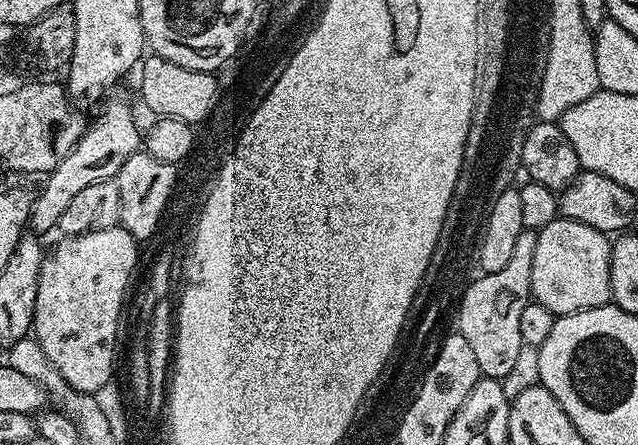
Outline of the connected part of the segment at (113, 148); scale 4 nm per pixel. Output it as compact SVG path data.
M124 100L110 101L101 110L100 117L85 127L82 138L76 143L74 150L70 150L70 154L66 154L66 158L58 162L53 172L47 173L45 180L48 181L45 182L44 189L33 195L28 228L36 234L55 229L66 211L66 206L70 206L70 202L81 190L86 190L86 186L94 186L94 182L115 180L126 158L141 151L141 148L142 128L136 125L136 116L132 113L131 106Z

